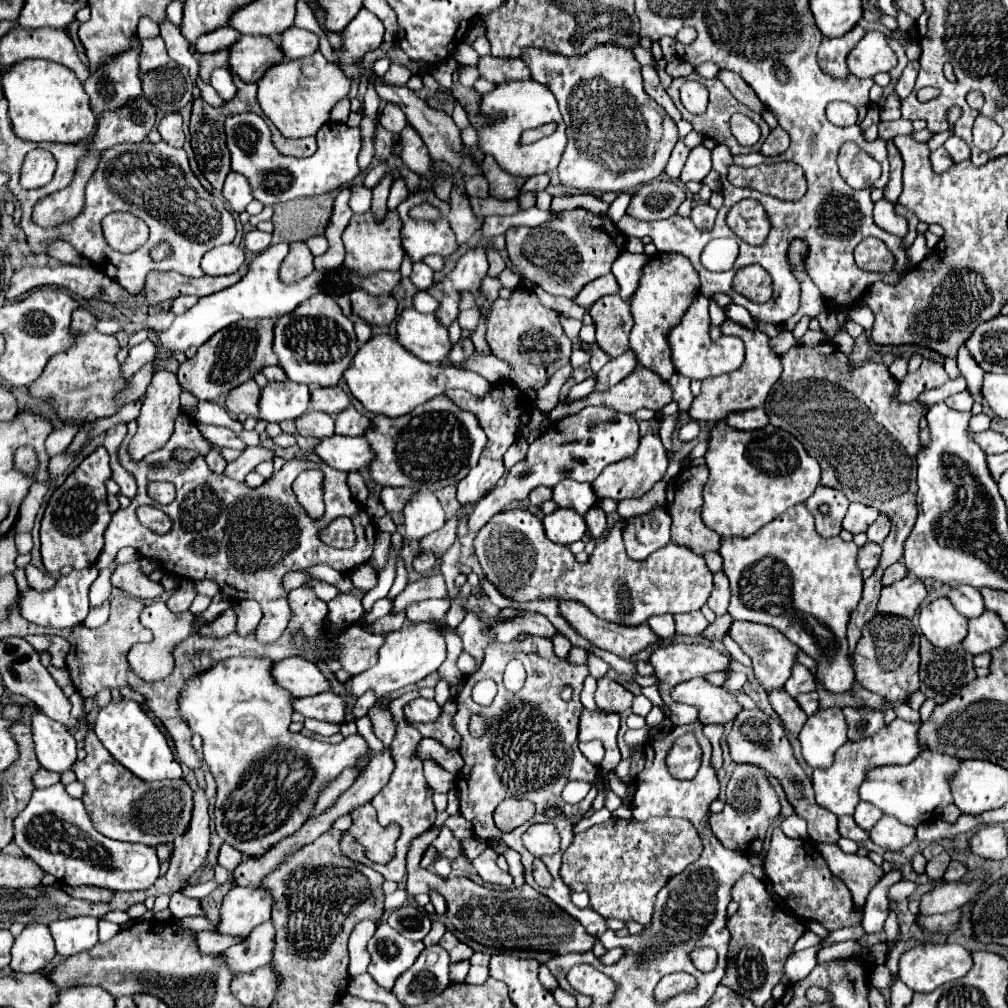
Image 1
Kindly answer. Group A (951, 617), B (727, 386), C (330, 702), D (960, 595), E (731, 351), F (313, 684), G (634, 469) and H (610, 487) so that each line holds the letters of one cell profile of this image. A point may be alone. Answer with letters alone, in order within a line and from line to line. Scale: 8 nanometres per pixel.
A
B
C
D
E
F
G H

